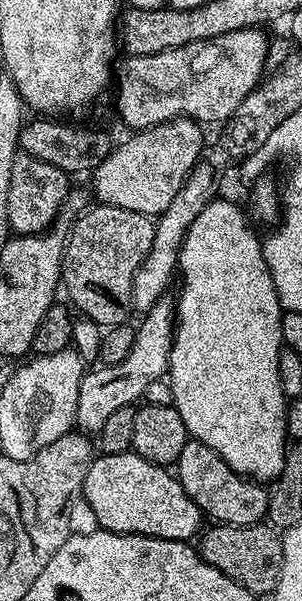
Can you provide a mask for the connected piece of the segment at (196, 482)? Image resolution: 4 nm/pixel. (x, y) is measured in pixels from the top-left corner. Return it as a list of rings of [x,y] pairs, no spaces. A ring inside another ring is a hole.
[[[190,438],[186,446],[182,446],[182,454],[178,454],[174,465],[174,475],[201,513],[216,524],[250,526],[261,523],[267,517],[269,489],[263,483],[238,475],[233,468],[226,466],[223,458],[210,450],[210,446],[202,442]]]

